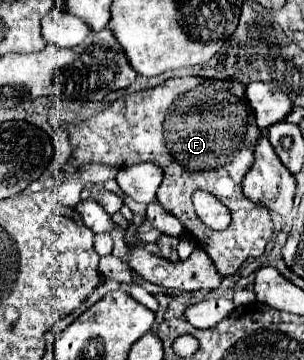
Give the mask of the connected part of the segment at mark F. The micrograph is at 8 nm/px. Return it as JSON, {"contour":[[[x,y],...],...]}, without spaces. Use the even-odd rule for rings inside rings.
{"contour":[[[172,77],[152,89],[124,95],[112,101],[106,109],[92,113],[92,115],[84,115],[84,117],[72,111],[58,113],[56,103],[54,103],[48,111],[50,125],[60,127],[60,117],[66,121],[66,129],[68,129],[70,145],[72,145],[72,157],[78,161],[78,167],[84,167],[88,163],[102,163],[108,167],[122,169],[122,167],[130,167],[130,165],[146,163],[146,161],[160,165],[164,169],[164,181],[156,191],[158,203],[180,219],[180,223],[198,243],[198,247],[208,251],[208,255],[214,259],[214,265],[218,267],[222,277],[234,275],[246,259],[260,257],[264,253],[264,247],[274,231],[274,223],[266,207],[252,203],[242,193],[242,179],[254,163],[254,145],[260,137],[260,129],[254,123],[254,113],[248,105],[242,83],[210,81],[210,79],[200,79],[200,77]],[[196,189],[210,191],[230,209],[232,223],[228,229],[224,231],[206,229],[206,225],[198,219],[192,207],[192,193]]]}

